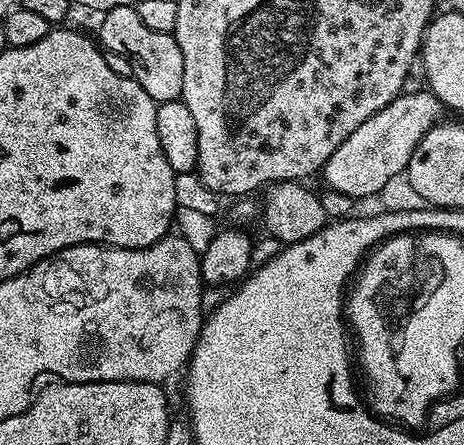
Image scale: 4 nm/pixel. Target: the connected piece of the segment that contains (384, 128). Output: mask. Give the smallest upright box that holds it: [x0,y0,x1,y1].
[323,90,443,198]

